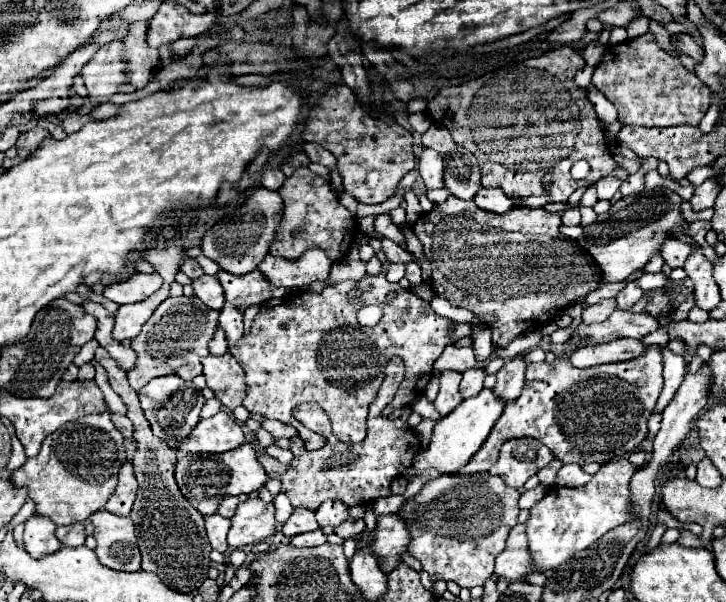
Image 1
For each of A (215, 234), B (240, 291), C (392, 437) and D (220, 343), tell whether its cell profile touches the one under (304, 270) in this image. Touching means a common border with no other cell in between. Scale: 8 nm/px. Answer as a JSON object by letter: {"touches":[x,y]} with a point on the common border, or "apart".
{"A":{"touches":[261,261]},"B":{"touches":[268,282]},"C":"apart","D":"apart"}

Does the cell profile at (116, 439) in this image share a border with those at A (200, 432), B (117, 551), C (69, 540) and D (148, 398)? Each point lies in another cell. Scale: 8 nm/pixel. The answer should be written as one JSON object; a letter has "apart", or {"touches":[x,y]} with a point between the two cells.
{"A":"apart","B":{"touches":[94,512]},"C":{"touches":[71,523]},"D":"apart"}

